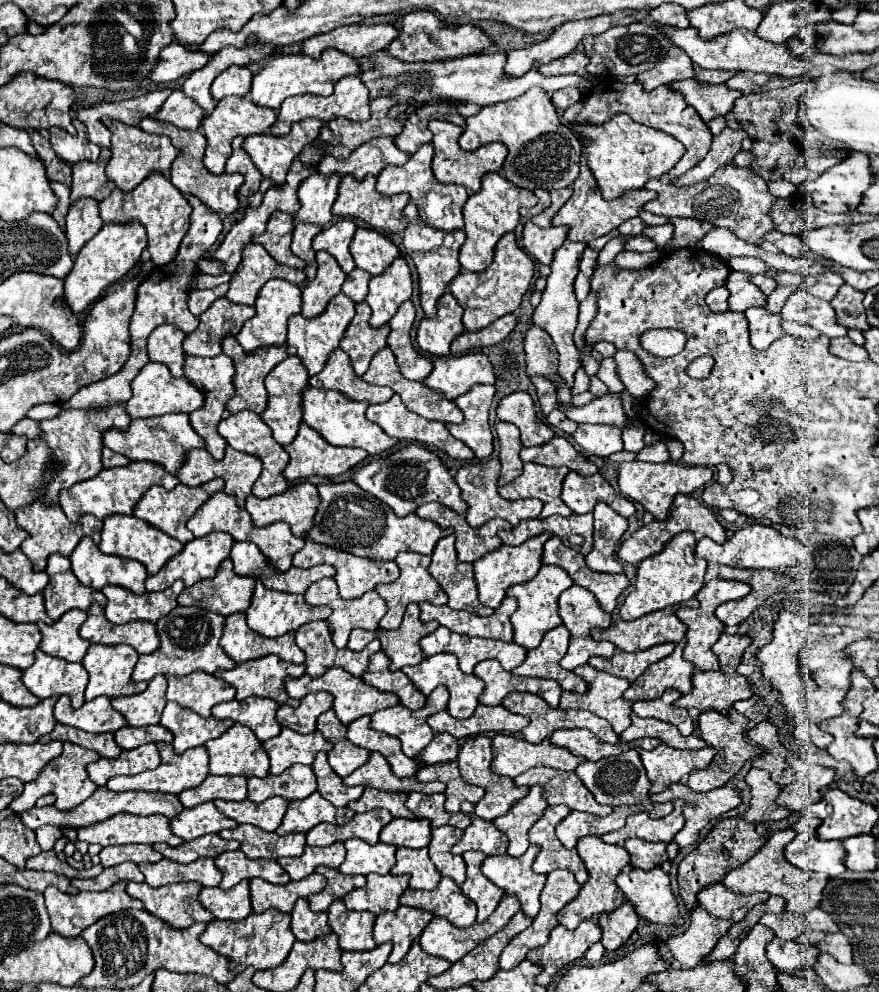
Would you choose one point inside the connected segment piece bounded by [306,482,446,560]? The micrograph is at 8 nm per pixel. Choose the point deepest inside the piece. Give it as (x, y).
(346, 519)

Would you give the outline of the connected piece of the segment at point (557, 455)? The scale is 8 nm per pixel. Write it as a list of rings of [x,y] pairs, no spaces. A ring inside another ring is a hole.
[[[554,436],[548,444],[544,446],[534,446],[534,448],[522,448],[520,452],[522,462],[536,462],[542,466],[550,466],[550,468],[558,468],[558,466],[566,466],[582,476],[592,476],[598,472],[596,464],[592,464],[590,460],[586,460],[566,438],[562,436]]]

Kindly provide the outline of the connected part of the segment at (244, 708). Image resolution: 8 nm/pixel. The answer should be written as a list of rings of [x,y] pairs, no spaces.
[[[248,698],[248,700],[230,700],[212,708],[214,718],[230,718],[238,724],[248,726],[260,742],[266,742],[280,734],[282,726],[276,720],[276,710],[280,704],[268,698]]]

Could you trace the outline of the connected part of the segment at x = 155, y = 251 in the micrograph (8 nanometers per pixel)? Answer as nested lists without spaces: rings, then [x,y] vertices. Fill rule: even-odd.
[[[150,174],[140,186],[136,186],[132,192],[122,192],[114,188],[114,192],[100,202],[100,218],[104,222],[114,222],[114,224],[126,224],[132,220],[138,220],[148,234],[148,252],[150,258],[156,266],[164,266],[174,260],[182,236],[190,228],[190,204],[188,200],[174,188],[174,184],[162,176],[162,174]]]

